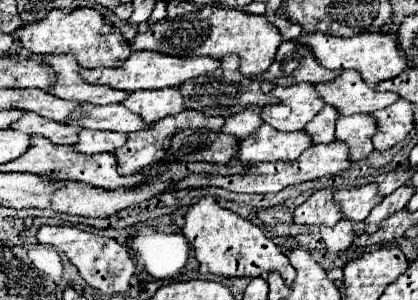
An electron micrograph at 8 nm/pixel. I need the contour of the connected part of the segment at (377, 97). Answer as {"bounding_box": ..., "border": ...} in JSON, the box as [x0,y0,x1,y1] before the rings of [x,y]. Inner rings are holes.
{"bounding_box":[316,70,400,116],"border":[[[344,70],[330,82],[316,84],[316,92],[326,104],[338,108],[340,116],[372,114],[400,100],[394,92],[376,92],[352,70]]]}

